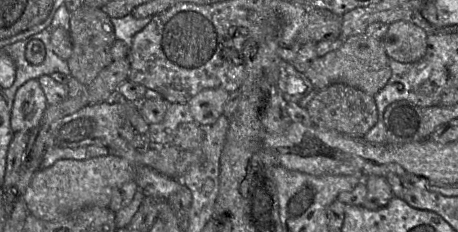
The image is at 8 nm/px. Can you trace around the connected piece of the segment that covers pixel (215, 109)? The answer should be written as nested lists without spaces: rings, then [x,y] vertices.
[[[222,88],[203,89],[188,102],[194,121],[199,125],[212,125],[223,115],[229,92]]]

